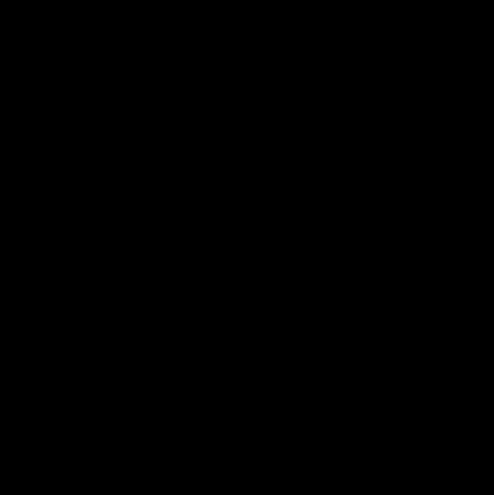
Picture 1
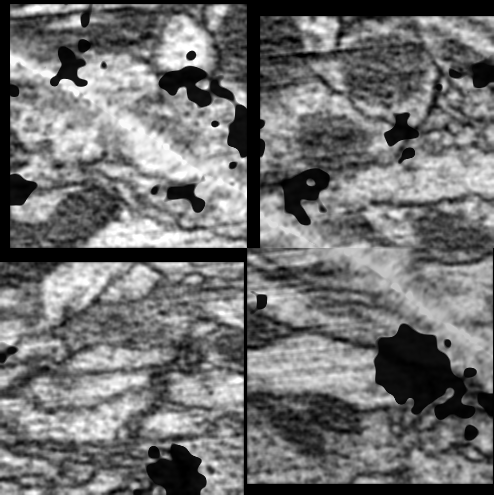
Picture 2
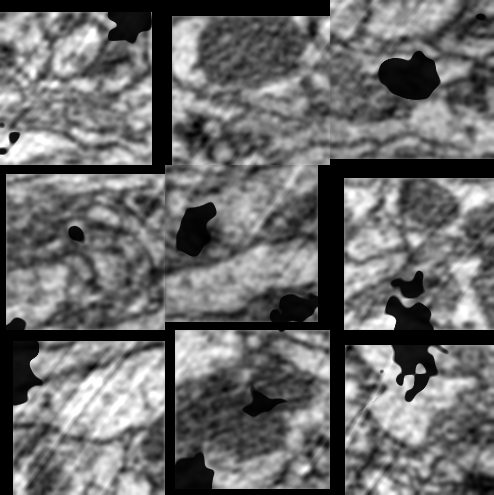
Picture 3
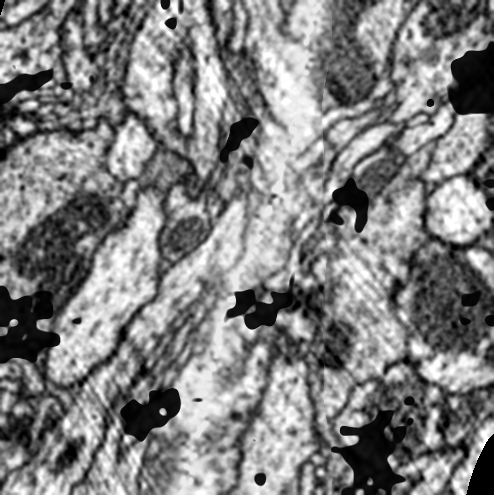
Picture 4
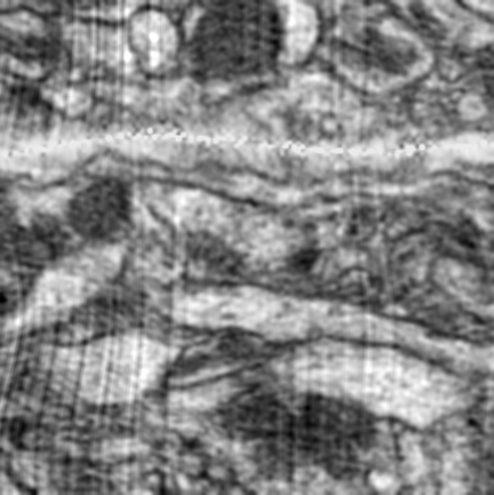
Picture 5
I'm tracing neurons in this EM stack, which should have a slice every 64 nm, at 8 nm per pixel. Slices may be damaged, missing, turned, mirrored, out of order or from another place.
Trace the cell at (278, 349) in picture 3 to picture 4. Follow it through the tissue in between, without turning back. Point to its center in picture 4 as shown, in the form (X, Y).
(134, 144)

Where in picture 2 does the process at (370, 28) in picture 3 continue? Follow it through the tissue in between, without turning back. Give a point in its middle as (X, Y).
(117, 74)

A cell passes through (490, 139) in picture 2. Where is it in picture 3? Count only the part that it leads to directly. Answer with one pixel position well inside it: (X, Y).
(8, 95)

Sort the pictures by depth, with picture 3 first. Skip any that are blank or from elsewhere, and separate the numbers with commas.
3, 5, 4, 2

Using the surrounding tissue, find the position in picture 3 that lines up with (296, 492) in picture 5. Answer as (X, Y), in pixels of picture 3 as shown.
(234, 474)

